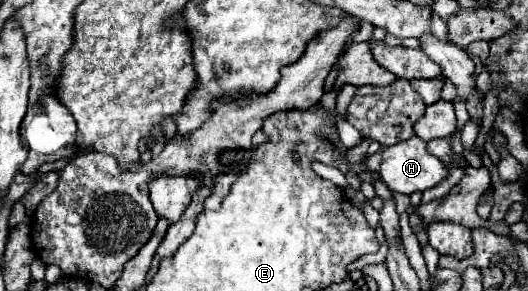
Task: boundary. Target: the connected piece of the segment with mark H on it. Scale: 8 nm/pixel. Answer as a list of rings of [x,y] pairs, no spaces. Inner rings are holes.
[[[410,137],[408,141],[396,143],[392,147],[384,147],[378,173],[390,191],[402,193],[402,195],[412,195],[414,191],[424,191],[424,189],[438,185],[442,179],[446,179],[448,169],[442,167],[440,159],[430,157],[430,153],[426,151],[426,141],[422,141],[418,137]]]

